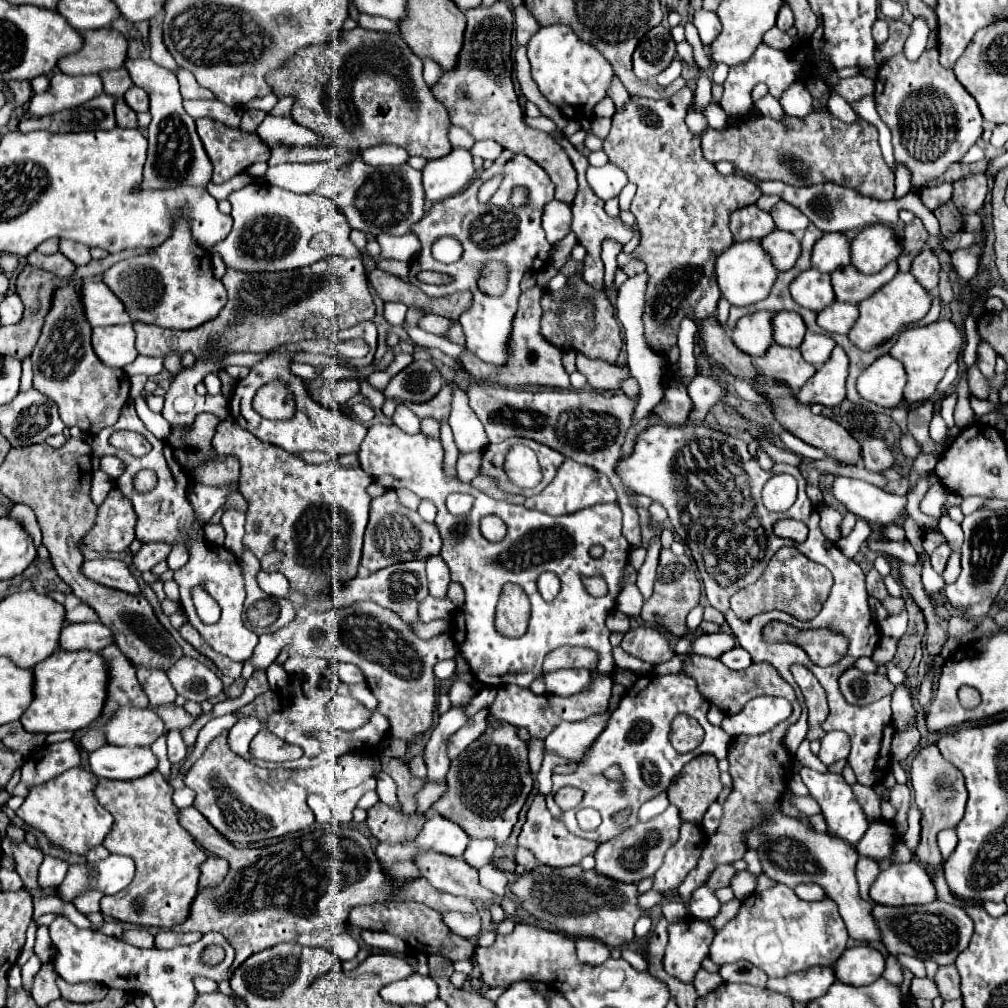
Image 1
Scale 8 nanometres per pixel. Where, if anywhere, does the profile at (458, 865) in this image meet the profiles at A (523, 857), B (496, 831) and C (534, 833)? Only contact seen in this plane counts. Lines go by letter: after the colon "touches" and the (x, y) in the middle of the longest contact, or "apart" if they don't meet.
A: apart
B: apart
C: apart

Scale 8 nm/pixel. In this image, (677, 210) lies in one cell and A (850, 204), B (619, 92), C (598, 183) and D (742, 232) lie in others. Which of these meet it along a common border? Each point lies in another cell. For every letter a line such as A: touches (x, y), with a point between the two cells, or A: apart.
A: touches (758, 187)
B: touches (624, 104)
C: touches (621, 168)
D: touches (728, 220)

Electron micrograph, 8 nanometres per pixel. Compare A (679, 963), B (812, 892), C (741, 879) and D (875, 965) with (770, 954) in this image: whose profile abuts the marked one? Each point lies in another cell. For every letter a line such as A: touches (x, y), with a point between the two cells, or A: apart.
A: touches (710, 943)
B: touches (805, 899)
C: touches (747, 895)
D: touches (840, 955)

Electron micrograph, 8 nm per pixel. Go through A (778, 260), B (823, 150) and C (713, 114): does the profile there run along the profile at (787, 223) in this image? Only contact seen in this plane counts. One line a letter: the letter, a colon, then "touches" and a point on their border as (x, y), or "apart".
A: touches (787, 231)
B: apart
C: apart

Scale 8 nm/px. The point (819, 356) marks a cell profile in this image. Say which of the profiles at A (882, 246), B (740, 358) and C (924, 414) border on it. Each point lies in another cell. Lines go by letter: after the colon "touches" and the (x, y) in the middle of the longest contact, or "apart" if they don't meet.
A: apart
B: apart
C: apart

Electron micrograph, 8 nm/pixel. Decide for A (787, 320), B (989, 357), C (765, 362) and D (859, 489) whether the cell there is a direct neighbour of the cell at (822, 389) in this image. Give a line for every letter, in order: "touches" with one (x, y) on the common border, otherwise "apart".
A: apart
B: apart
C: touches (807, 381)
D: apart

